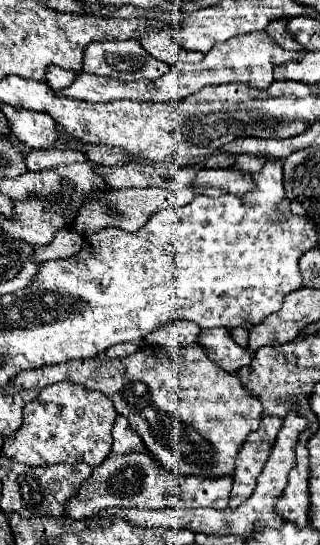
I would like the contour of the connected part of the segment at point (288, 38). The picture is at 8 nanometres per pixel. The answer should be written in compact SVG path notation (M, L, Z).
M274 19L272 23L268 23L266 33L272 35L272 39L276 39L276 45L280 45L280 47L284 47L284 49L302 49L302 45L296 43L296 41L292 39L292 35L288 35L288 31L286 31L286 21L282 21L282 19Z

